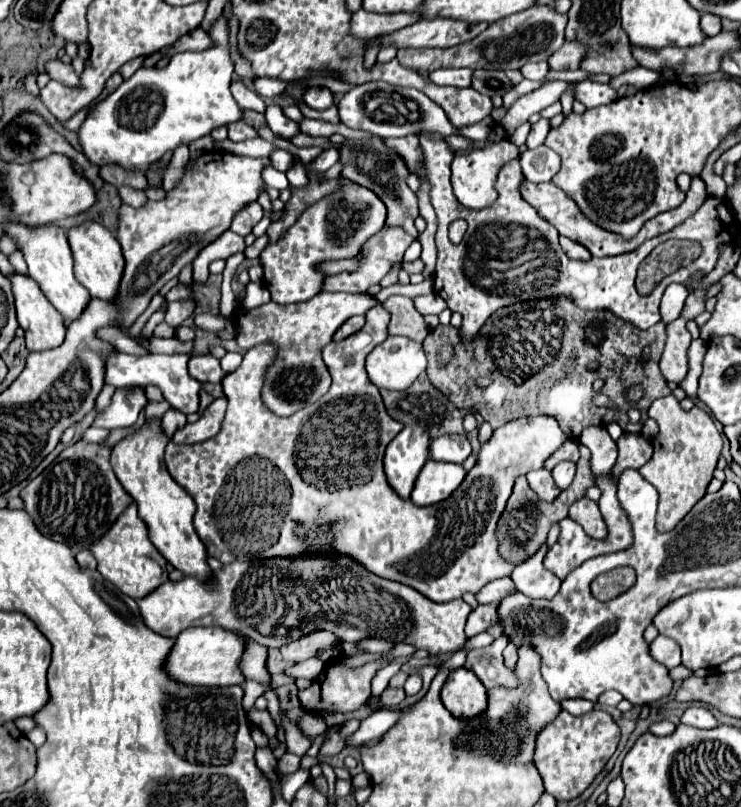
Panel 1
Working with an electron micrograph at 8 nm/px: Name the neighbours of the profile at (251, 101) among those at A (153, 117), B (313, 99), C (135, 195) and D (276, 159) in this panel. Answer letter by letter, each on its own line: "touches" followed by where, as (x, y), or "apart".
A: touches (233, 96)
B: apart
C: apart
D: apart

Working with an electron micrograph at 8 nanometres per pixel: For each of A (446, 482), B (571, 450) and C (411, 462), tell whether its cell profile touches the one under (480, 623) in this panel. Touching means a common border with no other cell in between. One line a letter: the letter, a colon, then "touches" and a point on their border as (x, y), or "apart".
A: apart
B: apart
C: apart

